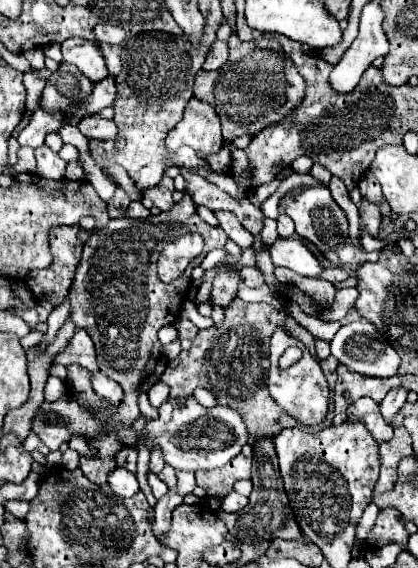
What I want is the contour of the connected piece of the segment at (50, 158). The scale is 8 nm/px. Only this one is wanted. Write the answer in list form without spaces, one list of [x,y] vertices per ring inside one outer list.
[[[38,147],[38,149],[36,149],[36,161],[38,161],[36,173],[42,175],[44,179],[54,179],[54,181],[64,179],[66,161],[60,159],[60,155],[54,153],[52,149],[48,149],[48,147]]]

